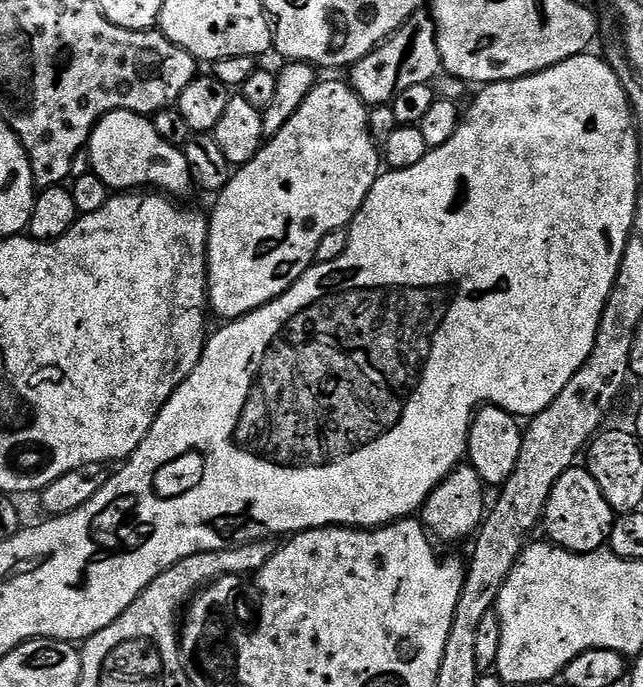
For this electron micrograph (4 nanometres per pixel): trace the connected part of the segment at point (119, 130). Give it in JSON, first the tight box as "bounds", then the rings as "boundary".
{"bounds":[86,112,193,198],"boundary":[[[107,112],[92,131],[92,137],[86,145],[91,160],[91,171],[110,190],[155,190],[160,194],[167,194],[172,198],[180,198],[187,188],[193,187],[192,175],[188,169],[188,163],[181,149],[170,146],[158,130],[154,130],[151,119],[139,116],[137,112]]]}

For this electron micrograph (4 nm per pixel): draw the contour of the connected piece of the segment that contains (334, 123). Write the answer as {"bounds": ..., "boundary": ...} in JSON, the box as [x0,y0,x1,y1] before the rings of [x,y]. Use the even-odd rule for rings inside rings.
{"bounds":[208,80,382,322],"boundary":[[[328,80],[317,83],[305,98],[305,101],[298,106],[297,113],[278,134],[274,134],[272,139],[265,143],[264,147],[258,150],[258,154],[250,162],[239,165],[233,171],[230,182],[215,197],[216,205],[208,216],[208,306],[211,315],[221,316],[221,321],[231,322],[240,320],[244,316],[249,316],[254,310],[258,310],[263,304],[268,304],[271,300],[277,300],[282,293],[291,288],[302,274],[311,268],[318,250],[318,242],[330,234],[330,230],[348,228],[352,219],[356,216],[356,211],[362,206],[362,202],[370,194],[376,179],[382,175],[382,152],[377,141],[372,139],[372,129],[368,126],[368,114],[370,108],[360,101],[358,94],[352,89],[351,83],[340,80]]]}

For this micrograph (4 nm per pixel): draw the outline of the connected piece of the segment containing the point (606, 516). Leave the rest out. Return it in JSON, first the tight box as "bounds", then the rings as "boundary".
{"bounds":[542,466,613,552],"boundary":[[[573,466],[564,471],[550,490],[542,528],[548,531],[547,539],[557,548],[565,548],[567,552],[599,552],[608,543],[613,519],[610,502],[606,502],[602,490],[598,490],[598,482],[594,482],[587,467]]]}

